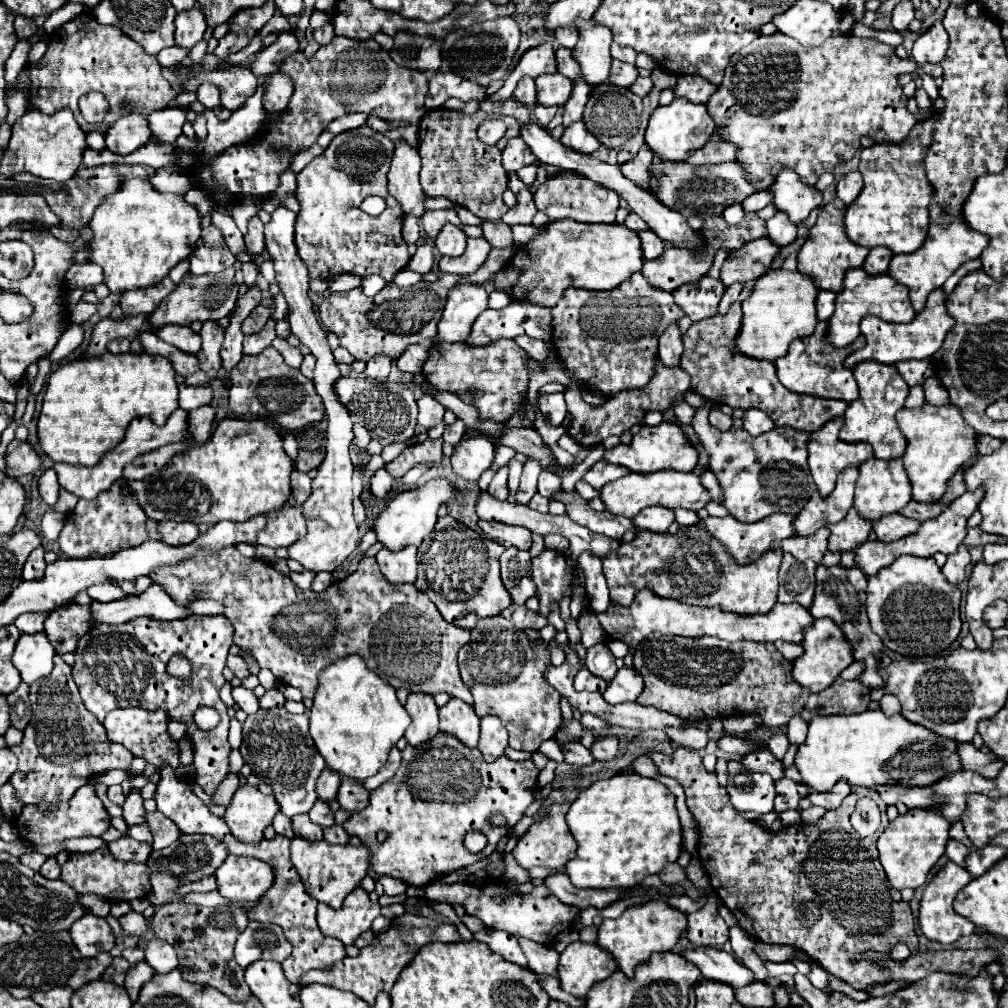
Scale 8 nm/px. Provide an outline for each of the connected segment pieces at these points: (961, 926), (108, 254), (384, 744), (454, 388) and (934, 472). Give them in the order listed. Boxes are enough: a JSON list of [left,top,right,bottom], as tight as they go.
[[918,862,974,944],[86,178,200,294],[310,656,410,782],[422,338,540,422],[896,404,978,504]]

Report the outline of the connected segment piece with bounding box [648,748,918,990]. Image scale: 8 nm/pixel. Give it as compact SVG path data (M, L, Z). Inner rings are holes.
M678 748L674 756L664 756L660 752L648 752L652 762L656 764L662 776L674 778L686 792L686 804L690 814L698 824L698 854L704 870L710 876L710 884L718 898L732 910L740 928L744 928L754 940L762 940L766 944L788 944L806 952L818 966L822 966L828 974L848 982L856 990L864 990L868 984L888 982L888 976L880 976L876 966L868 962L852 960L852 954L864 950L890 952L894 944L904 942L912 952L918 952L918 936L914 932L914 918L910 906L902 902L900 892L888 884L886 872L878 860L876 840L882 830L888 826L886 804L878 796L874 788L854 786L852 794L844 800L842 810L826 812L824 818L816 826L790 826L782 828L778 834L770 834L768 828L748 822L736 816L736 808L730 804L728 792L720 788L716 774L706 772L702 764L702 756L688 748ZM860 796L870 796L882 810L882 826L874 836L862 838L850 824L850 812Z

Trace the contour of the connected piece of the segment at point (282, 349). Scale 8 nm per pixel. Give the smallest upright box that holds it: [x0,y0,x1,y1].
[272,336,302,368]

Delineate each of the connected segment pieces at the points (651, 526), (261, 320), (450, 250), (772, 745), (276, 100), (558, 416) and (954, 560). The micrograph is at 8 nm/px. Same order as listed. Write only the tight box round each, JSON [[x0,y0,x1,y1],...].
[[634,508,674,532],[242,306,270,336],[434,224,466,256],[768,732,788,760],[264,74,292,110],[538,394,568,426],[942,544,970,584]]

